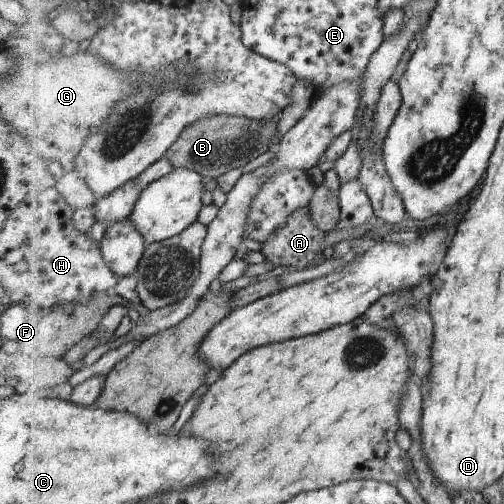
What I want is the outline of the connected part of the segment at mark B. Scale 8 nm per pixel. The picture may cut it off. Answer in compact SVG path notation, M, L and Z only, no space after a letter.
M217 115L188 126L177 142L171 146L165 157L175 167L185 167L199 171L206 178L219 178L222 174L245 166L254 158L268 153L270 146L279 144L279 124L281 118L256 121L249 117Z

